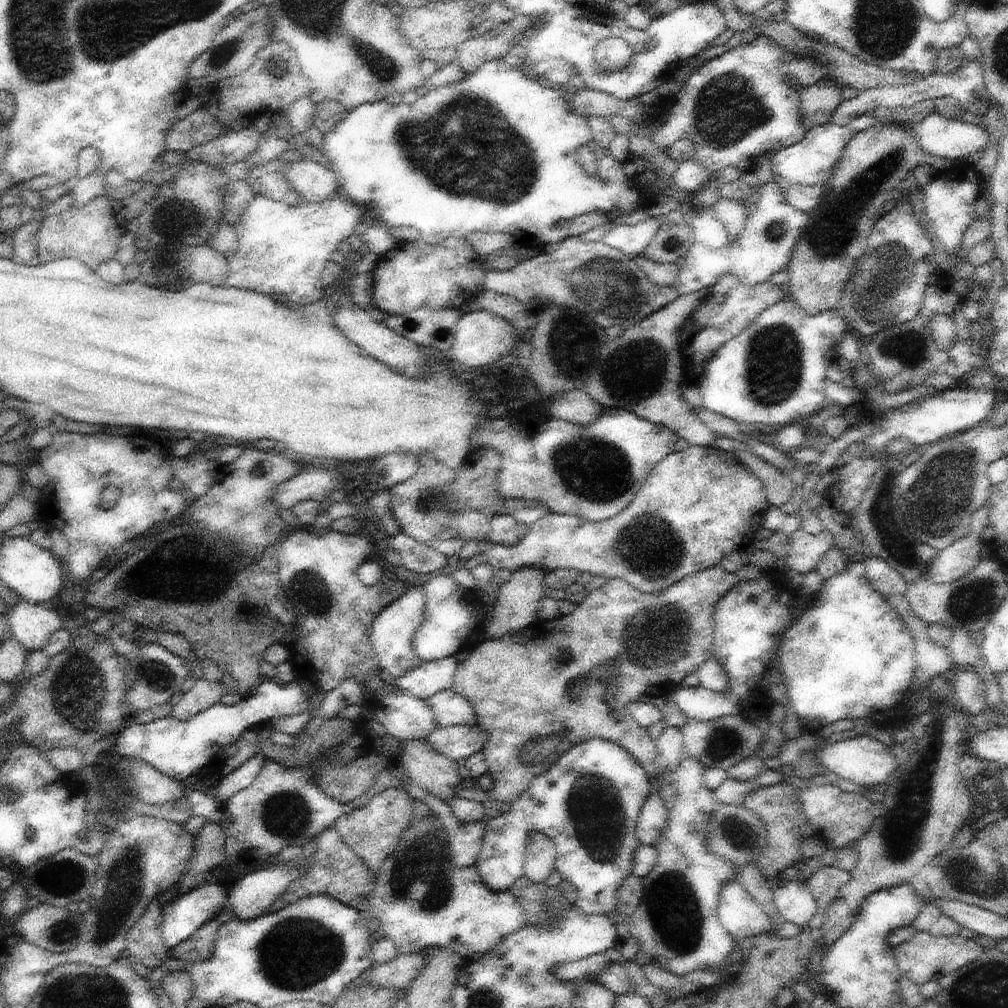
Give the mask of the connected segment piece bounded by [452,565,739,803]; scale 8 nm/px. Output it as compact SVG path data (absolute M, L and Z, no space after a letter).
M714 565L708 567L702 572L684 577L680 582L674 583L666 590L658 593L644 593L640 592L638 588L628 584L626 580L621 578L608 579L606 584L600 588L591 589L590 595L578 604L578 607L569 615L558 615L550 620L538 619L532 626L524 628L522 632L516 634L507 634L502 638L484 639L480 643L473 644L468 658L462 661L457 666L457 671L454 677L454 689L458 694L466 697L466 700L474 706L476 712L477 725L486 732L486 744L482 747L482 754L484 760L488 764L488 774L493 780L493 796L499 803L516 802L520 798L522 792L526 792L532 784L532 779L540 776L542 772L550 770L550 766L554 762L560 760L562 754L566 754L572 746L592 740L592 738L603 738L608 742L614 742L618 746L623 746L644 768L651 787L660 794L665 782L660 782L662 778L666 780L666 764L662 761L661 755L658 752L656 742L650 738L650 732L644 726L640 726L636 720L633 719L632 714L628 712L628 704L636 702L644 698L651 700L655 697L668 697L671 692L681 687L681 682L692 672L696 672L699 666L702 666L714 656L714 632L715 632L715 612L716 605L720 599L739 581L734 573L726 572L720 566Z

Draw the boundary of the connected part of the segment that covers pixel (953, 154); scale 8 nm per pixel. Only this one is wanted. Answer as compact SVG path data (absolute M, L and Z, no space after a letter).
M936 112L930 113L922 120L916 134L918 134L918 142L920 142L924 152L928 152L932 156L958 161L970 156L970 154L974 154L978 150L982 150L982 148L986 149L990 146L990 134L982 126L962 120L949 119Z

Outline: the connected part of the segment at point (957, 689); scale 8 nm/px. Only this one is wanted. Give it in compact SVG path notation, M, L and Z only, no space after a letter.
M965 669L957 672L952 686L954 696L964 712L968 710L970 714L980 714L988 707L986 685L977 672Z

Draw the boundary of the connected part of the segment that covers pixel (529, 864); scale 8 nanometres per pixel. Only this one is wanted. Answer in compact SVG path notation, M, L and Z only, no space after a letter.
M532 832L525 854L525 875L532 882L546 882L556 871L554 842L541 832Z

